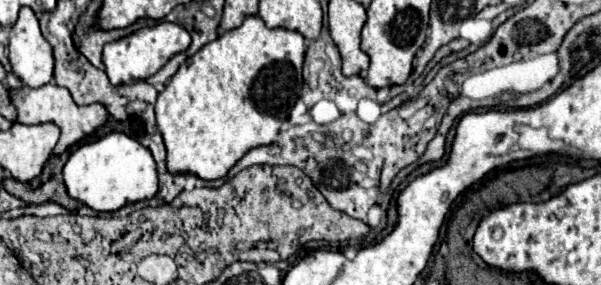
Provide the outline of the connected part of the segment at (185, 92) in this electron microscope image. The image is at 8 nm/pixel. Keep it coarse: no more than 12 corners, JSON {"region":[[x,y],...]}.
{"region":[[248,16],[156,100],[170,174],[274,144],[306,40]]}

